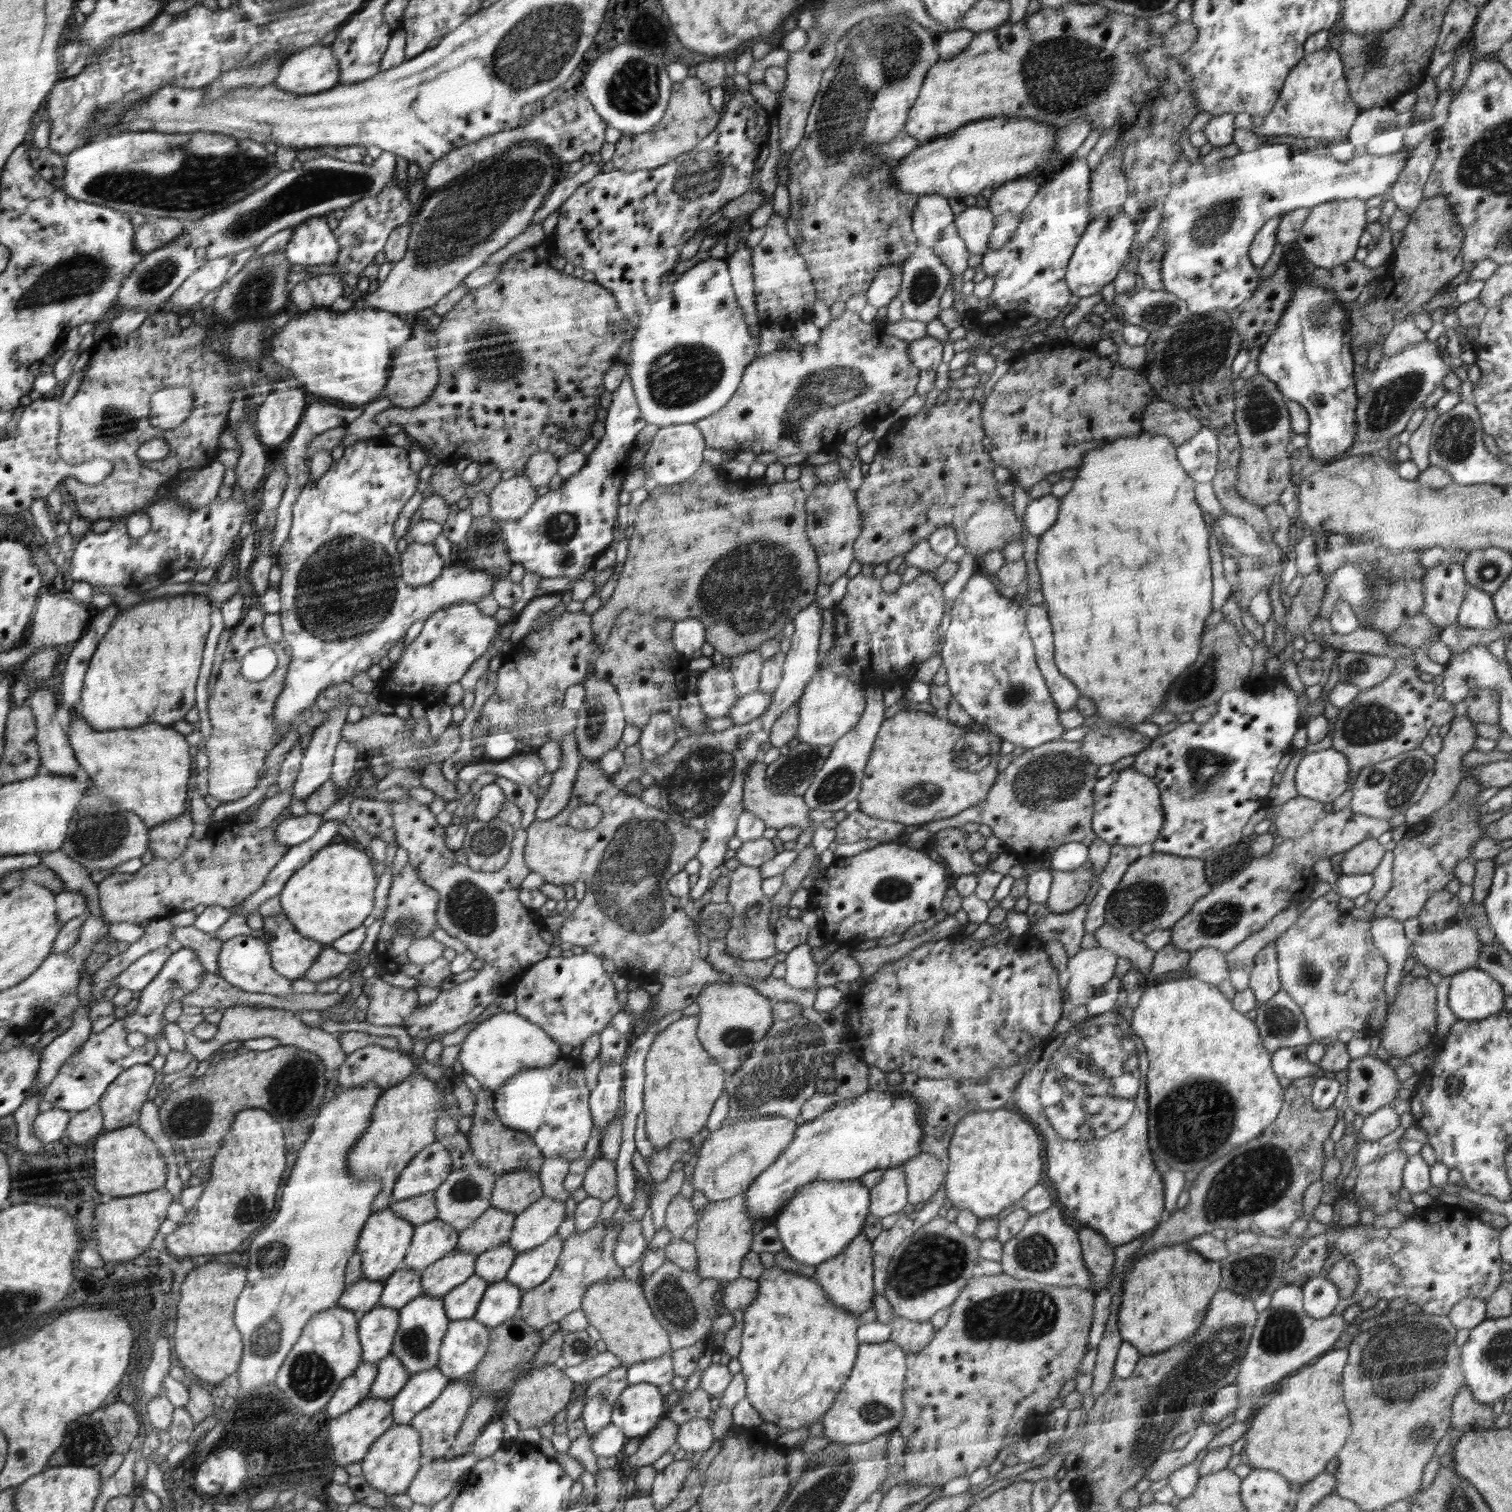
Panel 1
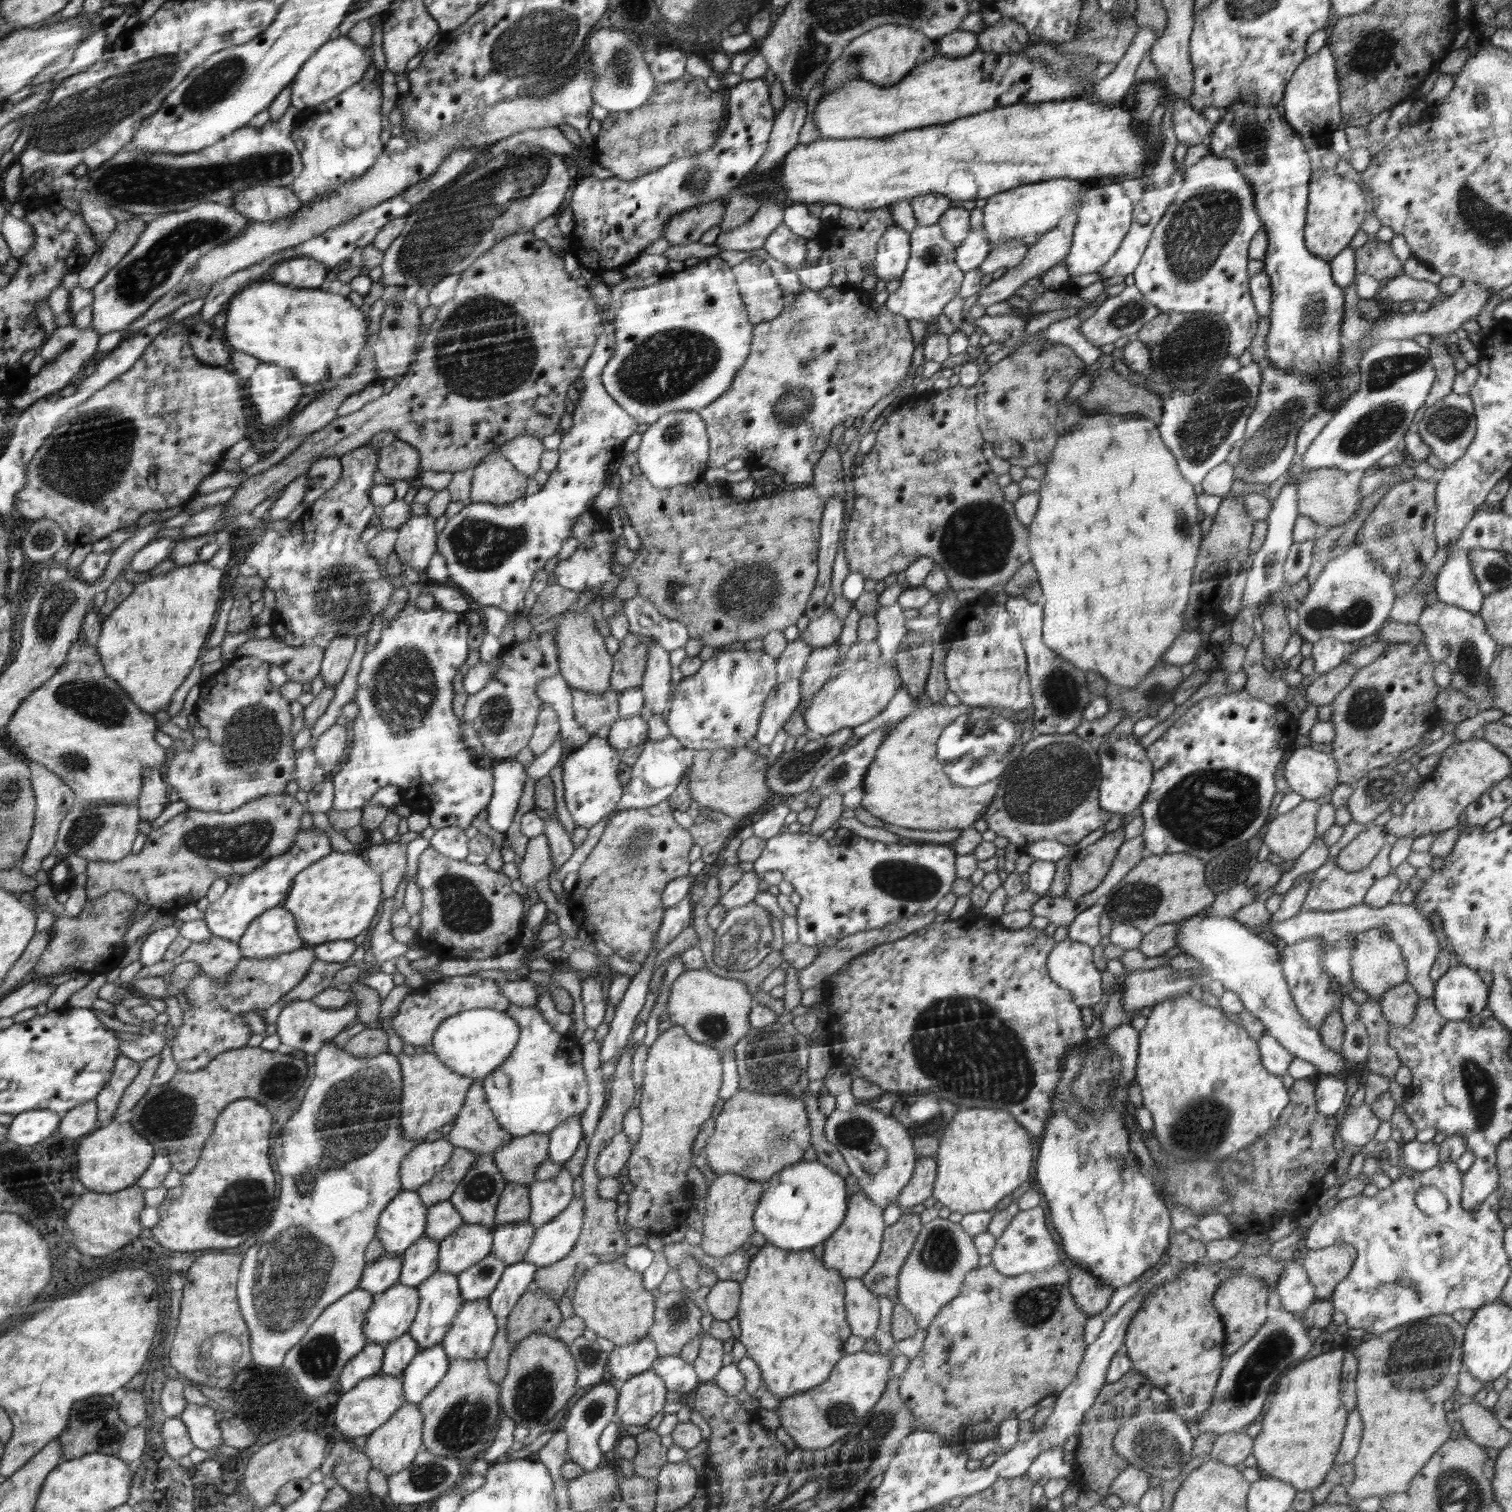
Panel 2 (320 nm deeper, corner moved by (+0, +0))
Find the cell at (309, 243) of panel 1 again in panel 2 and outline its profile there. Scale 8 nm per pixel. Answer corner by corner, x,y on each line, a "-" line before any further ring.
257,184
236,193
230,203
240,214
259,223
278,219
290,220
302,206
290,187

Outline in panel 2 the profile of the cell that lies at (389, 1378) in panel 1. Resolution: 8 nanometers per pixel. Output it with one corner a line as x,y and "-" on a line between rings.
410,1333
389,1342
385,1347
382,1373
400,1376
419,1351
420,1348

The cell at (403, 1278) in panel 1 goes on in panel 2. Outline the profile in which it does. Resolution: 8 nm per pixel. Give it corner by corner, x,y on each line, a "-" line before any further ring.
420,1237
406,1252
402,1254
403,1268
399,1283
417,1287
437,1272
439,1244
427,1238

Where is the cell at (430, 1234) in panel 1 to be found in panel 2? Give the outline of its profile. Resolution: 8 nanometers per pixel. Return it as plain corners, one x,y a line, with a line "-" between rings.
449,1200
437,1202
434,1206
430,1207
428,1212
427,1238
439,1244
462,1223
463,1220
460,1213

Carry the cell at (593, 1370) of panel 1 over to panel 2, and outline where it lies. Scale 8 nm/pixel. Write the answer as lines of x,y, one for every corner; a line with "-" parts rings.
650,1335
632,1344
615,1346
609,1354
608,1376
617,1383
624,1383
640,1371
650,1369
657,1357
657,1344

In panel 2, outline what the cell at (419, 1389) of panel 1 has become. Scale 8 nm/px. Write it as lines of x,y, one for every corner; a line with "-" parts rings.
434,1345
422,1349
402,1373
408,1403
418,1404
444,1378
451,1359
445,1348

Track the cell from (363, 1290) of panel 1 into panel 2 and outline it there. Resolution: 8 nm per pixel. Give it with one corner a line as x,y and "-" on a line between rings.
385,1252
374,1262
366,1265
366,1271
362,1280
360,1280
359,1287
370,1291
374,1296
378,1293
384,1293
391,1286
399,1284
402,1268
402,1256

